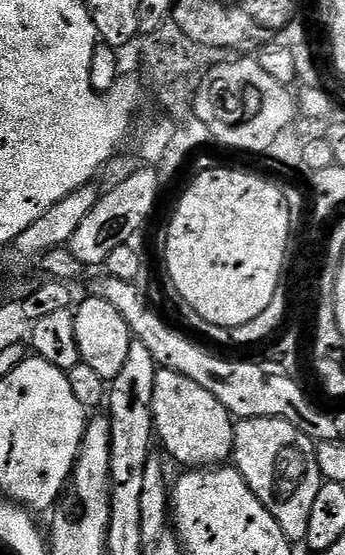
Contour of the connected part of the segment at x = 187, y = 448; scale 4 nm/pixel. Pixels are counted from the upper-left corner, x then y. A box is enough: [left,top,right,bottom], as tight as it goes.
[153,370,234,469]

